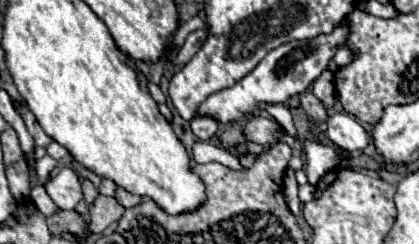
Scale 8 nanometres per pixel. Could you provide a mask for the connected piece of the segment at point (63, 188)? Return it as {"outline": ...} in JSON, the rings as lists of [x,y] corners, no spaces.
{"outline":[[[62,168],[60,174],[46,184],[46,192],[62,210],[74,210],[82,200],[82,184],[72,168]]]}

